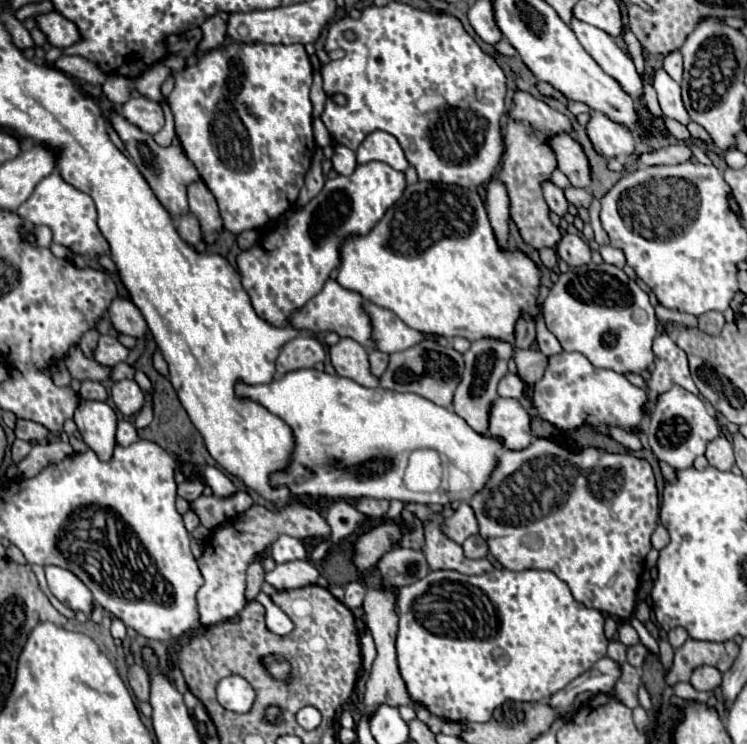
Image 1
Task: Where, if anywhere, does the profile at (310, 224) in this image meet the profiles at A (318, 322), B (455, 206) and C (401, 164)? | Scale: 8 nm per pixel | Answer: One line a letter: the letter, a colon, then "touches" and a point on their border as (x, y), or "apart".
A: touches (305, 302)
B: touches (369, 230)
C: touches (382, 162)

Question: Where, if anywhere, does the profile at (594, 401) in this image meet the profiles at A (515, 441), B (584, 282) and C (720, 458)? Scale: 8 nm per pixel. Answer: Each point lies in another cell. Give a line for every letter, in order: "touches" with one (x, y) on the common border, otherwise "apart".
A: touches (528, 411)
B: touches (592, 363)
C: apart

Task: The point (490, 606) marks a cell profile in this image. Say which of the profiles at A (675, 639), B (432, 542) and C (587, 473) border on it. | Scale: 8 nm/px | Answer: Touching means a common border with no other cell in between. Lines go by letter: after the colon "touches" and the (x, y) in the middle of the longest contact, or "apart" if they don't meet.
A: apart
B: touches (461, 572)
C: touches (560, 580)

